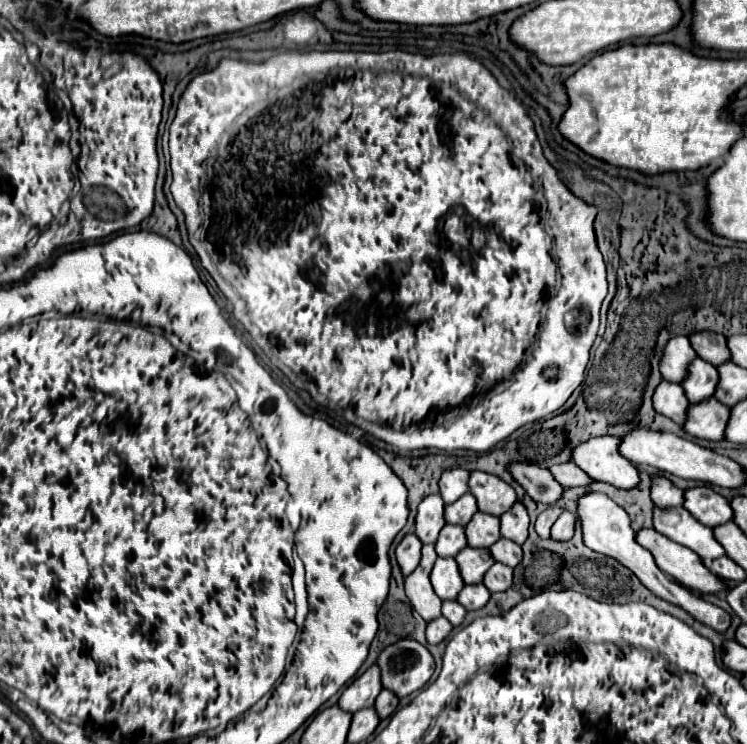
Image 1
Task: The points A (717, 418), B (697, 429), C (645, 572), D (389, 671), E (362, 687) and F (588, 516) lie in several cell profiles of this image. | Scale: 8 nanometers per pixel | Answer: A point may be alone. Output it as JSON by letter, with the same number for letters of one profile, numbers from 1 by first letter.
{"A":1,"B":1,"C":2,"D":3,"E":4,"F":2}

